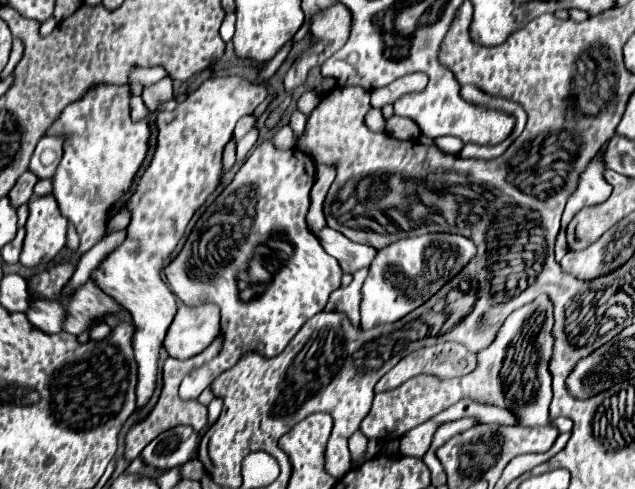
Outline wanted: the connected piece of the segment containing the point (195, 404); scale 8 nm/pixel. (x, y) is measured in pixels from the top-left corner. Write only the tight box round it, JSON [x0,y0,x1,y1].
[125,336,223,462]

